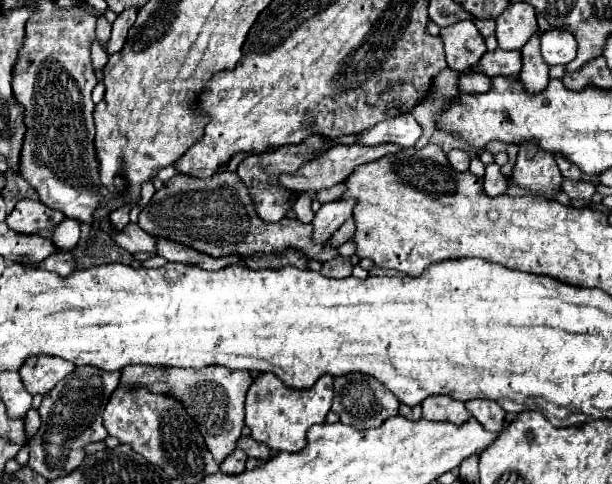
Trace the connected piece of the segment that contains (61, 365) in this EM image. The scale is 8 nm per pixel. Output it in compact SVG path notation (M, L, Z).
M31 357L21 367L19 375L31 395L45 395L73 371L75 365L71 361L63 361L57 357Z

